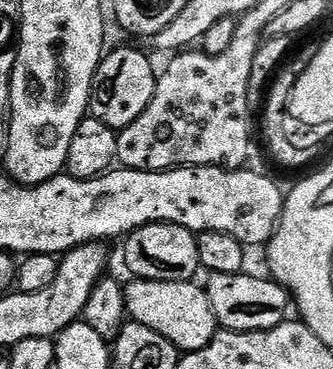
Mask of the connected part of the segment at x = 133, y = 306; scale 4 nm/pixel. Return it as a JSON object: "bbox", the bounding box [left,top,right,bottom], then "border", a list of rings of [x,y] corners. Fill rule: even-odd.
{"bbox":[124,278,217,353],"border":[[[133,278],[124,288],[126,305],[131,322],[146,325],[166,337],[181,353],[197,351],[210,342],[217,333],[216,314],[210,305],[210,297],[199,282],[150,281]]]}

